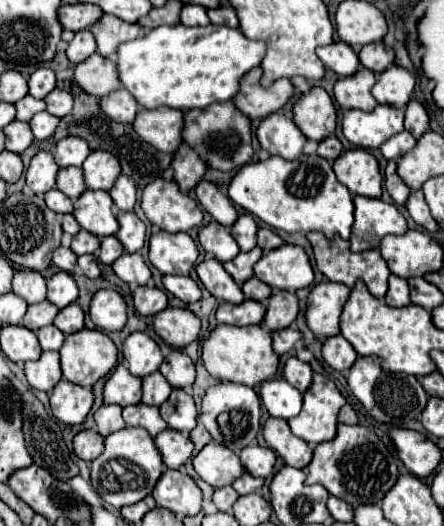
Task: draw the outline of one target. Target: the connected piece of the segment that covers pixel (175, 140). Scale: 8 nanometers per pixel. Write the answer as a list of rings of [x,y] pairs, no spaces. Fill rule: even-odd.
[[[141,108],[137,120],[133,122],[133,128],[153,148],[175,154],[179,144],[183,142],[183,112],[175,108]]]

